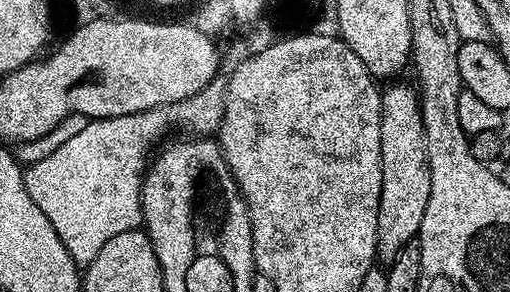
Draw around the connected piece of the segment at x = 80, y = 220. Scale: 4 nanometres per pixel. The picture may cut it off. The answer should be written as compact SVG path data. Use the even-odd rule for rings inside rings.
M218 74L195 95L173 104L127 116L90 119L87 127L55 148L50 156L26 167L22 178L31 200L51 221L78 265L88 265L112 237L142 225L142 180L153 144L162 141L171 128L199 136L218 131L225 111L227 82L224 75Z

